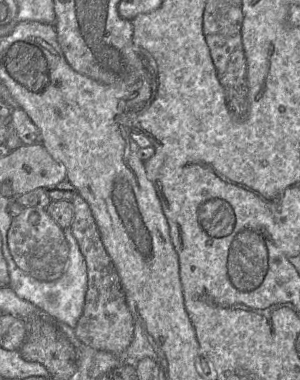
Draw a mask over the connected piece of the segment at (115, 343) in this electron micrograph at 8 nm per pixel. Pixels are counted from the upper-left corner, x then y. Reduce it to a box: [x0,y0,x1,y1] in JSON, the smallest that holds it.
[70,193,134,355]

